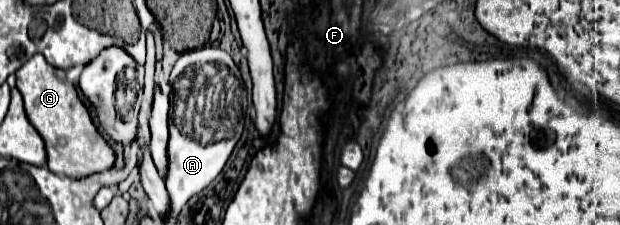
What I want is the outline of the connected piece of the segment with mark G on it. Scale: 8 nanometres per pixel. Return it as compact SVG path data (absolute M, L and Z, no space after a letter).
M34 55L16 71L16 85L24 97L24 109L30 123L46 143L48 169L52 173L84 179L114 167L116 153L112 145L100 135L90 117L90 109L82 103L76 87L66 79L64 69L56 69L48 65L42 55Z

